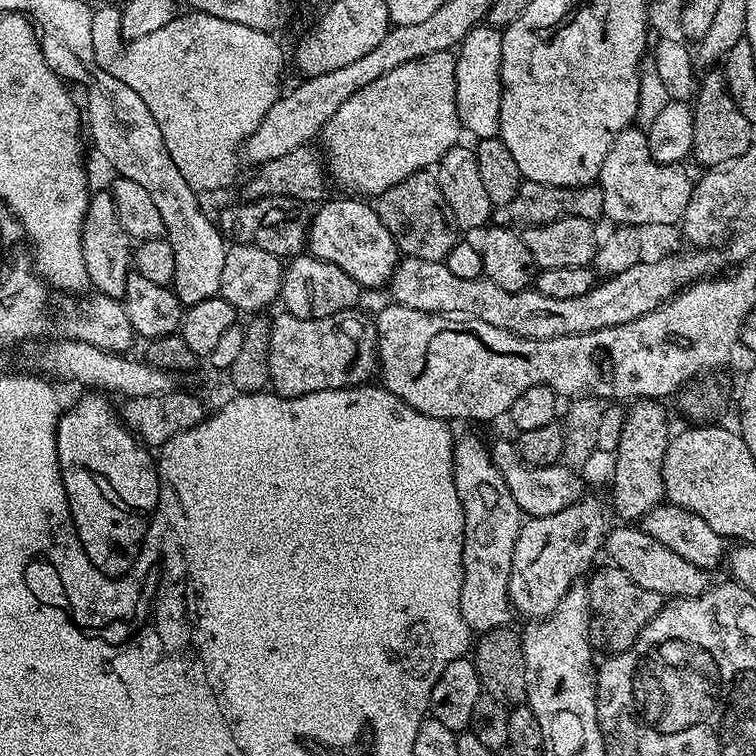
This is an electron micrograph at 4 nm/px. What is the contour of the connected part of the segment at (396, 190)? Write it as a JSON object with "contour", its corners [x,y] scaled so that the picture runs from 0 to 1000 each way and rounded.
{"contour":[[[575,226],[542,230],[532,241],[516,246],[496,261],[495,274],[500,288],[505,288],[505,299],[516,304],[525,329],[534,339],[558,341],[563,347],[585,347],[610,316],[611,303],[603,298],[595,267],[585,262]]]}

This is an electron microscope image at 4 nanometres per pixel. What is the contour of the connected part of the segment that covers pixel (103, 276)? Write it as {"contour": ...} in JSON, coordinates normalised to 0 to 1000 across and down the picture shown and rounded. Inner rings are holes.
{"contour":[[[147,253],[120,255],[114,286],[108,294],[108,347],[114,347],[118,377],[131,390],[163,398],[167,373],[176,353],[176,335],[172,313],[156,294]]]}

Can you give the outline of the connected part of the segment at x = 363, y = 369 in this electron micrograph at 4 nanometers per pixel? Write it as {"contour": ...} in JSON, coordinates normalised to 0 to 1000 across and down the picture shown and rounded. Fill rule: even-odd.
{"contour":[[[372,411],[366,423],[358,425],[357,463],[357,508],[368,524],[403,524],[421,516],[481,511],[500,492],[500,451],[493,435],[487,434],[471,419],[470,411],[448,413],[431,421],[394,421],[382,413]]]}

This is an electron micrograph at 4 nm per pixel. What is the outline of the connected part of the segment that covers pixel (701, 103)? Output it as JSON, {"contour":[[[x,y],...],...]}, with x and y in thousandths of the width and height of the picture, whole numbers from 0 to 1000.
{"contour":[[[937,93],[925,104],[923,120],[918,127],[918,193],[915,206],[923,216],[931,217],[933,224],[950,220],[955,214],[966,214],[966,209],[976,209],[992,198],[997,189],[997,165],[987,161],[981,146],[971,135],[971,130],[963,123],[963,110],[956,94]]]}

